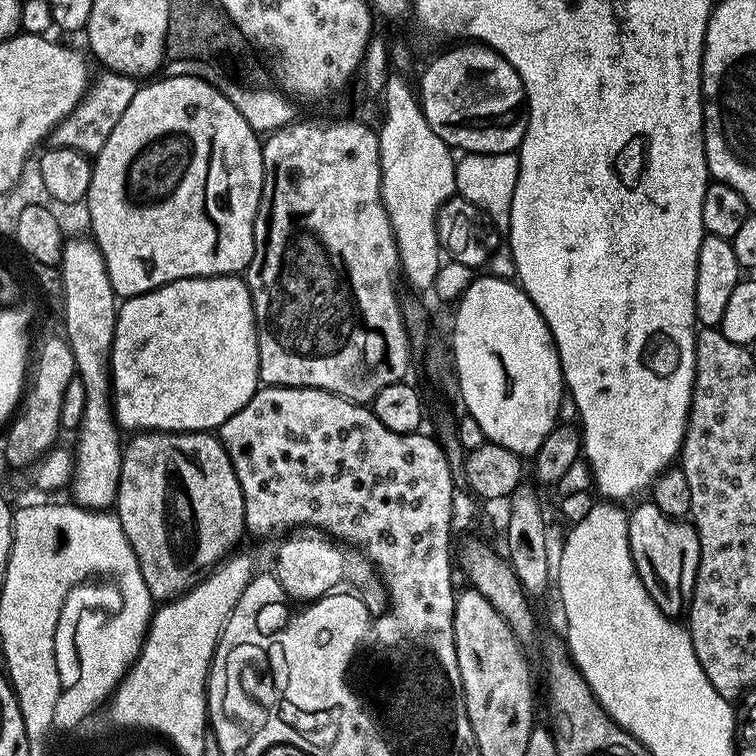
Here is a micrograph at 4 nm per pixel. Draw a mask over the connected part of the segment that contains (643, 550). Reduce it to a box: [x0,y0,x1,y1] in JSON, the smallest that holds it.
[628,502,700,618]

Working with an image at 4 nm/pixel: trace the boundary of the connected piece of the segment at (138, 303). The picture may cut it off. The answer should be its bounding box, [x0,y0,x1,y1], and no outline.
[112,276,261,432]

